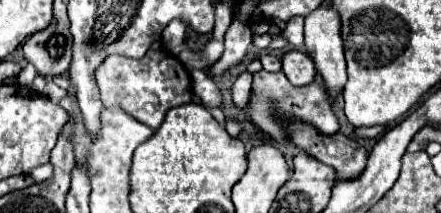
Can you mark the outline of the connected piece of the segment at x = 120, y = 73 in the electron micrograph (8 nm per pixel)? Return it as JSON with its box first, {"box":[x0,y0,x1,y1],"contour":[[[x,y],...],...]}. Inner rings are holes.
{"box":[96,49,192,129],"contour":[[[150,49],[142,59],[118,57],[110,55],[96,73],[96,83],[100,89],[100,101],[104,107],[118,105],[124,113],[136,117],[140,123],[148,125],[150,129],[158,129],[164,121],[168,109],[184,105],[192,99],[192,79],[188,69],[162,49]]]}

